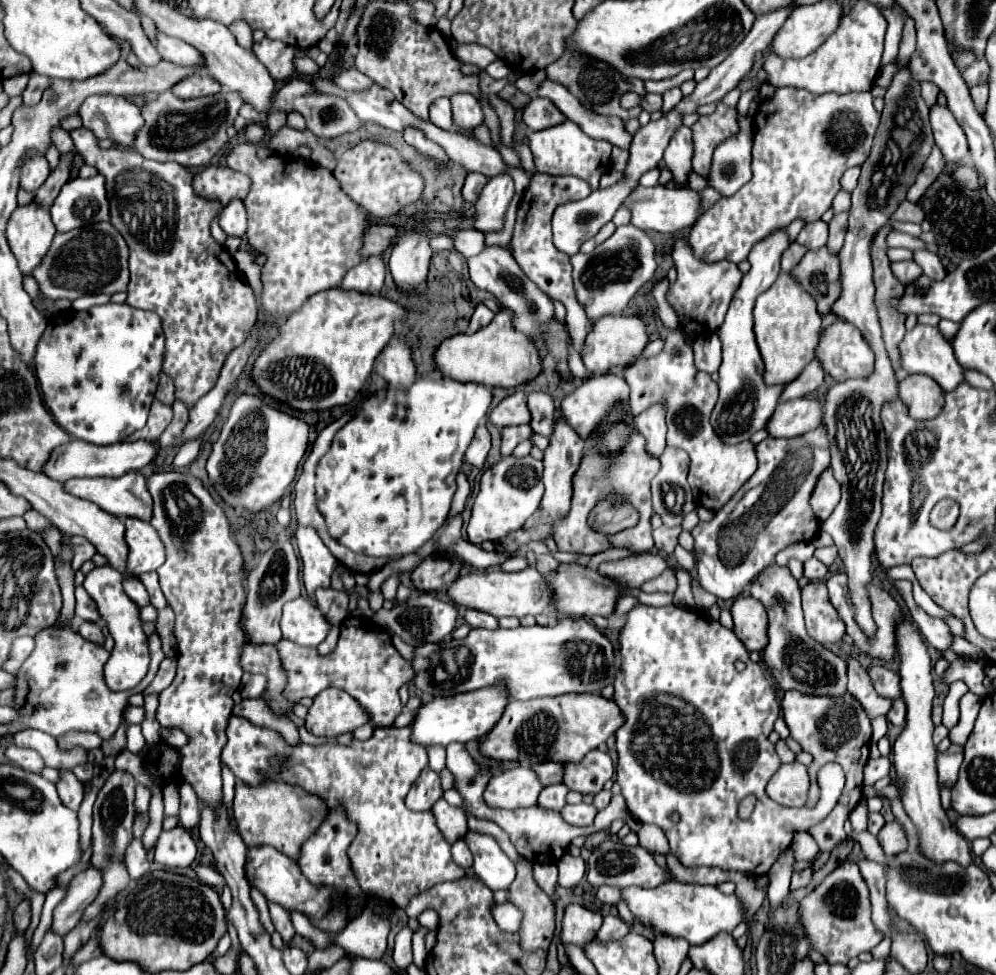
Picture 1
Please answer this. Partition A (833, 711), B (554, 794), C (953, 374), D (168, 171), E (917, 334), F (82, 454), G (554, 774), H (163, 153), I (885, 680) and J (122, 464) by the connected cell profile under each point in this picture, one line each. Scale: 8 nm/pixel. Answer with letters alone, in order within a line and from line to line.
A
B
C E
D
F J
G
H
I

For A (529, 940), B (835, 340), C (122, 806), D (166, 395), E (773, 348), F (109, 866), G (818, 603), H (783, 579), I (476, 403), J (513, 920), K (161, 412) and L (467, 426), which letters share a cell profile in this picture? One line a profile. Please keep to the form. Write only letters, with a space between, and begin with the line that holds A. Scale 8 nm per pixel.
A
B
C F
D
E
G
H
I L
J
K

